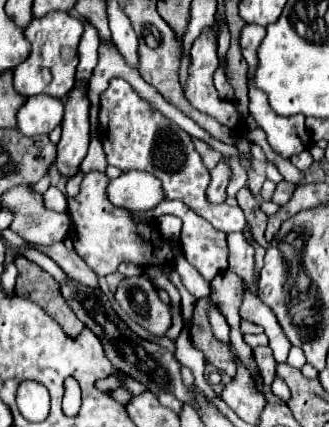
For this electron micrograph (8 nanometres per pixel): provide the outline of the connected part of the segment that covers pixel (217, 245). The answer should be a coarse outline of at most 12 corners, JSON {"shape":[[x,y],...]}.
{"shape":[[163,200],[139,220],[183,220],[185,258],[211,282],[227,270],[227,234],[179,200]]}

